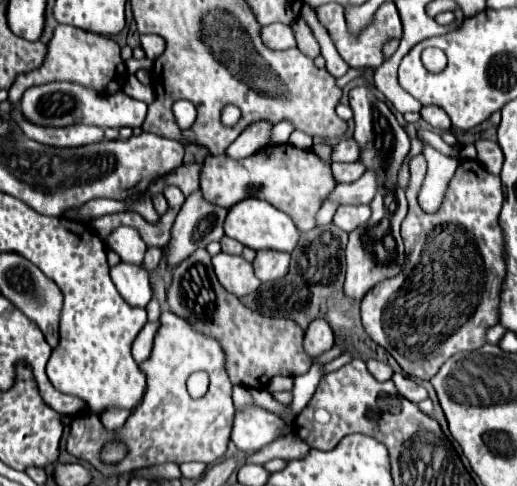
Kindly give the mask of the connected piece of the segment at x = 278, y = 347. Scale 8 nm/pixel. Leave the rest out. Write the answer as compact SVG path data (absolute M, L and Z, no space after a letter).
M204 247L196 249L176 267L172 287L168 289L168 307L176 315L188 319L196 331L204 331L206 335L220 339L224 351L228 353L228 377L234 385L264 389L270 377L298 377L312 365L312 359L302 345L304 331L292 323L292 319L262 317L256 315L256 311L248 311L236 295L228 293L220 285L210 263L210 253Z

